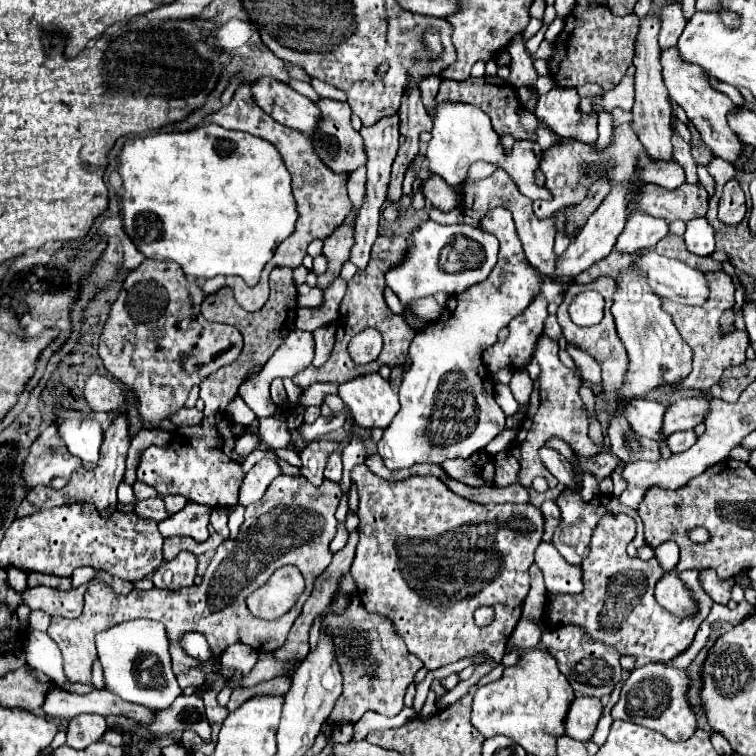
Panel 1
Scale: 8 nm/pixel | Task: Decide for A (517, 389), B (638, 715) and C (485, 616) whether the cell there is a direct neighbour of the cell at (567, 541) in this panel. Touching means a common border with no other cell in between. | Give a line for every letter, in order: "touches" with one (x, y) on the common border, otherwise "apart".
A: apart
B: apart
C: apart

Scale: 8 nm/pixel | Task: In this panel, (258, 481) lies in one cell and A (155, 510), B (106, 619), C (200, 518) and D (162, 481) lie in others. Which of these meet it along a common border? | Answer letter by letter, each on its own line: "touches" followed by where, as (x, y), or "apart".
A: apart
B: touches (265, 492)
C: apart
D: touches (239, 488)

